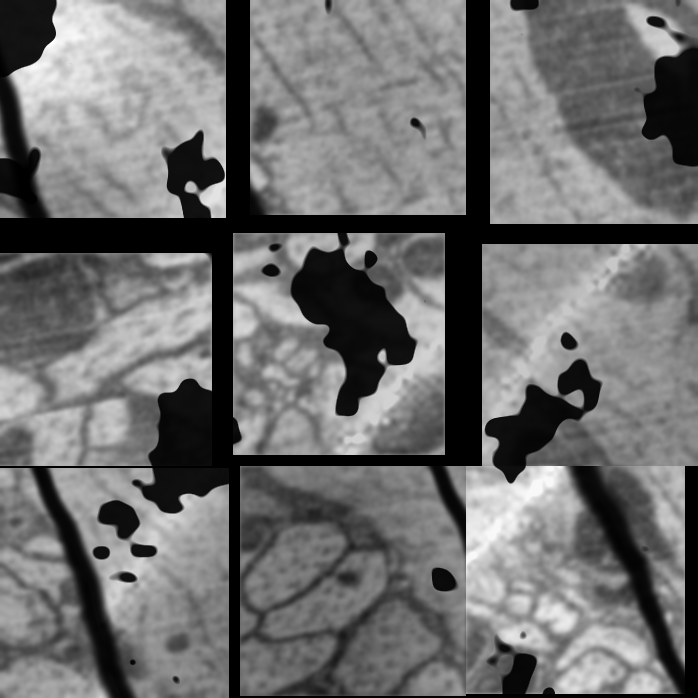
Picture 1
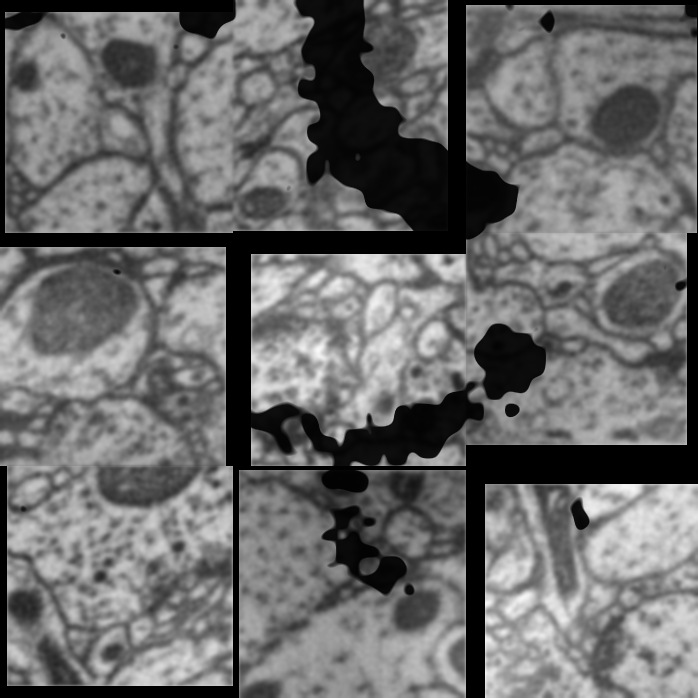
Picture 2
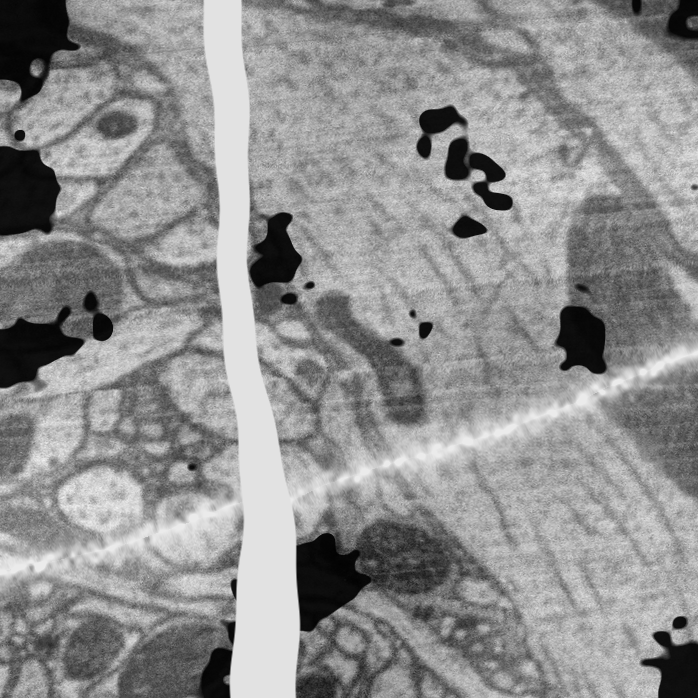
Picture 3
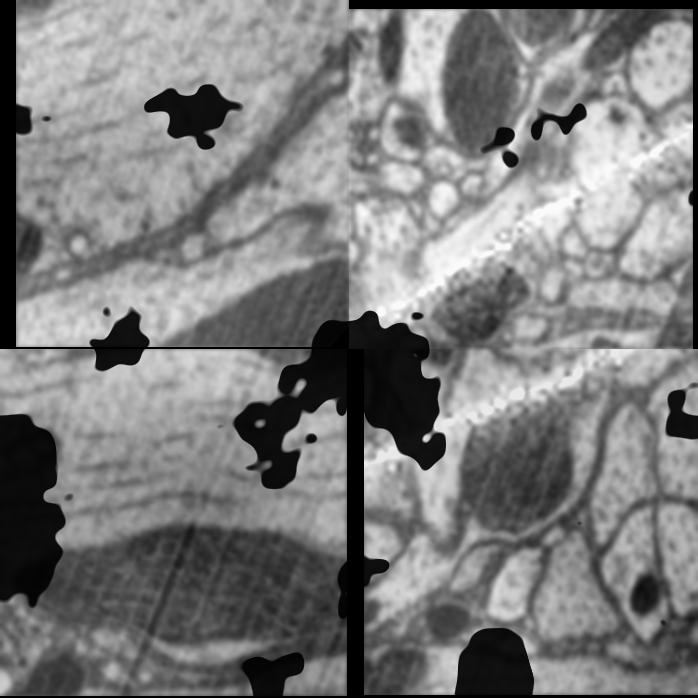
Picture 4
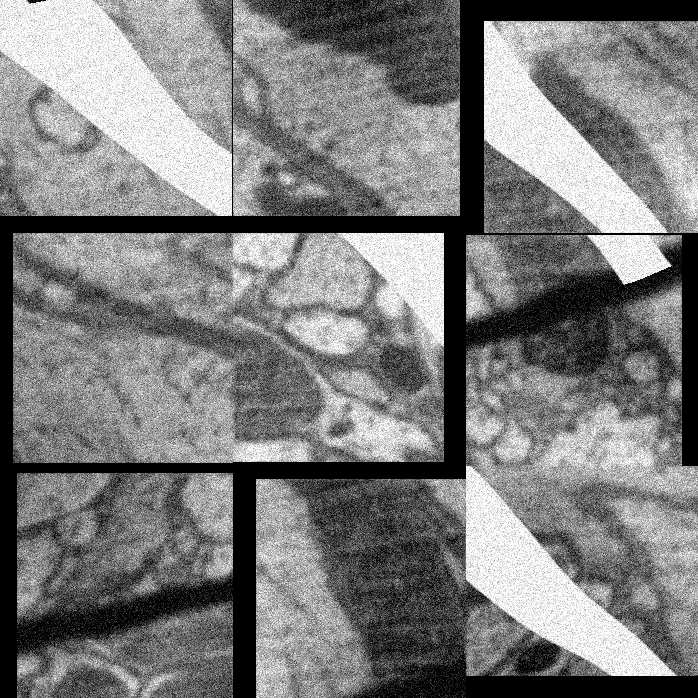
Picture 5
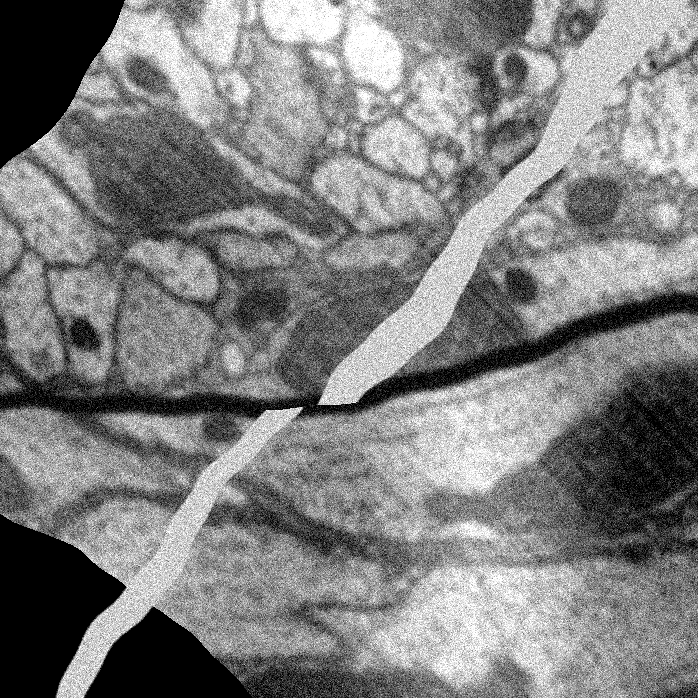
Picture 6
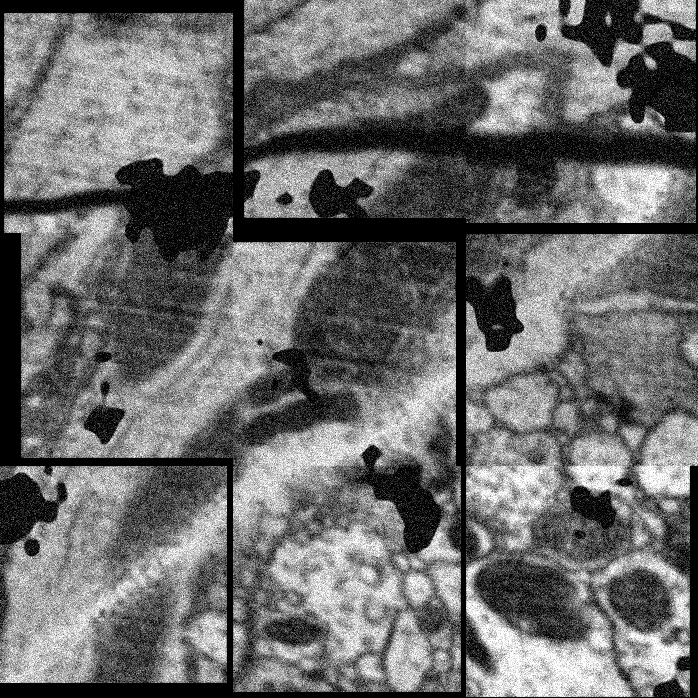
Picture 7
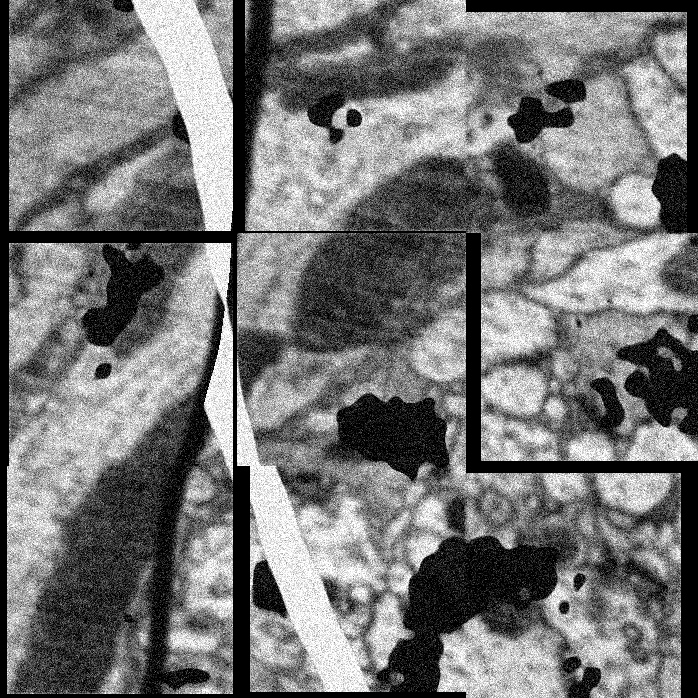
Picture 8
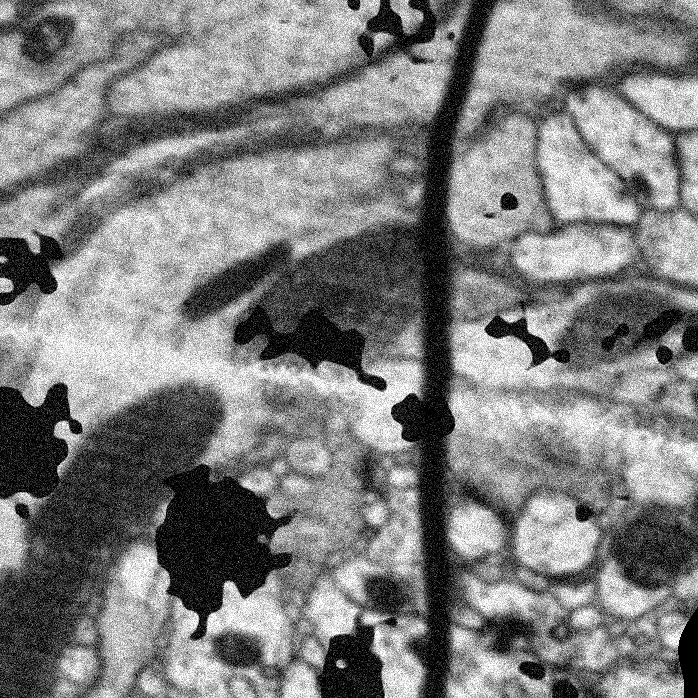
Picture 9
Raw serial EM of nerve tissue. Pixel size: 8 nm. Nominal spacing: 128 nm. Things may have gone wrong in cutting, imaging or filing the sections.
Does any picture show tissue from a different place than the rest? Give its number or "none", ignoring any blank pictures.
2

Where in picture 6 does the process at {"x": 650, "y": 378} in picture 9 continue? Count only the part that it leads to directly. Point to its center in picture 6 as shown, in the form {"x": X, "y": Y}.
{"x": 100, "y": 86}

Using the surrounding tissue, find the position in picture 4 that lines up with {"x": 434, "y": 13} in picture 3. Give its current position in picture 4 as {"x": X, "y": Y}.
{"x": 273, "y": 188}

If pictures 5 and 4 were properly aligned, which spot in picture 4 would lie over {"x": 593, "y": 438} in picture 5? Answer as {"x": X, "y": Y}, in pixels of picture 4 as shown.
{"x": 405, "y": 278}

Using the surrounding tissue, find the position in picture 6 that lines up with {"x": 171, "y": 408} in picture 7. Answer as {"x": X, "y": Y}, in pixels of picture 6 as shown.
{"x": 697, "y": 332}

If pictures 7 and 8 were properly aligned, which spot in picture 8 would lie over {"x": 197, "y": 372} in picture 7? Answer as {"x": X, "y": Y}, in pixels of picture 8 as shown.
{"x": 178, "y": 369}

